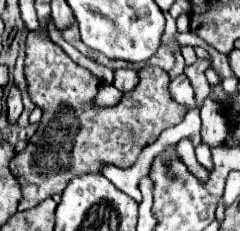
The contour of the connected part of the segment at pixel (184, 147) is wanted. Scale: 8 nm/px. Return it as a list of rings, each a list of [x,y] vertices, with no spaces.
[[[183,138],[176,143],[176,153],[180,155],[180,159],[184,159],[184,163],[188,163],[188,167],[192,167],[192,169],[196,171],[196,175],[200,175],[200,177],[204,179],[206,171],[204,171],[204,167],[196,161],[194,145],[189,139]]]

